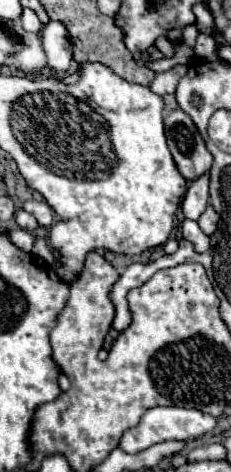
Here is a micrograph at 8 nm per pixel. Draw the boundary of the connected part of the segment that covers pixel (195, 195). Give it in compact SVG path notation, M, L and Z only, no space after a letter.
M204 174L202 178L194 180L190 186L188 186L188 192L184 196L184 202L182 202L182 212L186 218L190 220L198 220L200 214L206 210L208 206L208 200L210 200L210 194L208 194L208 174Z

